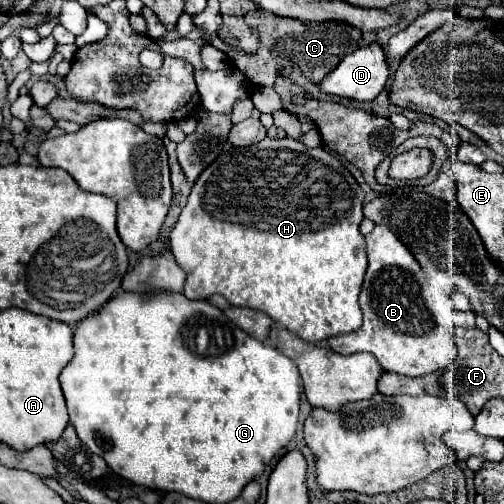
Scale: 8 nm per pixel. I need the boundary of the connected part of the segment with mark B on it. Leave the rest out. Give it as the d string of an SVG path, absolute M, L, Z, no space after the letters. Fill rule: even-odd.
M377 224L365 240L369 268L359 296L359 304L363 308L363 324L355 332L339 334L333 340L329 338L329 346L339 354L369 352L377 358L383 370L413 378L447 368L457 356L453 328L439 324L425 306L421 296L421 280L425 274L419 262L385 224Z

